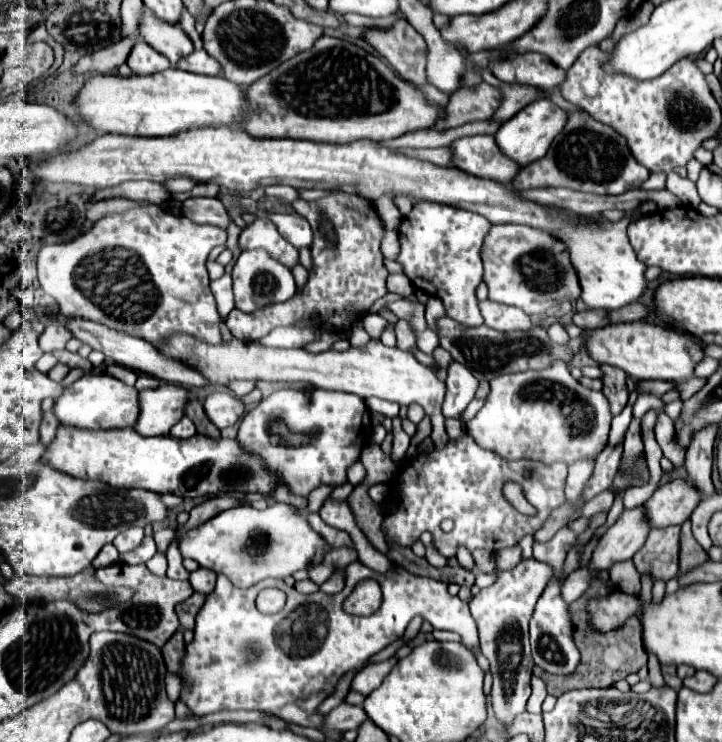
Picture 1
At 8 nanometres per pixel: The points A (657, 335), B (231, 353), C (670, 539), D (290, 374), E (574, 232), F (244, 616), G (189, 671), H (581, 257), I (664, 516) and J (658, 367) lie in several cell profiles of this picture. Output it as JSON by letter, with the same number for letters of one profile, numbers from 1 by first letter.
{"A":1,"B":2,"C":3,"D":2,"E":4,"F":5,"G":5,"H":4,"I":6,"J":1}

